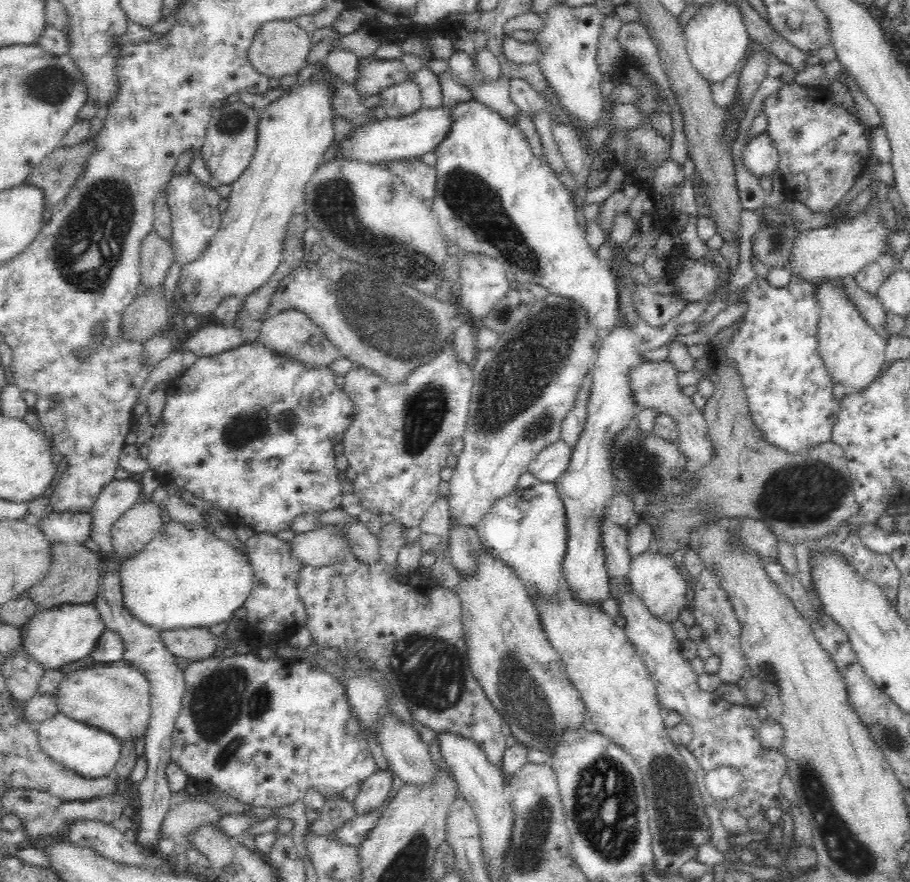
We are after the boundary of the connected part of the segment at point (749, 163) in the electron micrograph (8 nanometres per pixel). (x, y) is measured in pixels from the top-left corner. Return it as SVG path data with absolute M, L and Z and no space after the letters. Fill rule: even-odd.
M767 133L752 138L742 152L742 165L756 179L772 180L779 171L780 155Z

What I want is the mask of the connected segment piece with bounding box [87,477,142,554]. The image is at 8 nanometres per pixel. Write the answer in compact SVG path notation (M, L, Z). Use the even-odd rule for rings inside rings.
M112 477L100 489L87 514L90 515L88 537L100 546L101 554L112 550L111 532L114 524L126 512L125 510L141 497L141 486L130 477L124 479Z

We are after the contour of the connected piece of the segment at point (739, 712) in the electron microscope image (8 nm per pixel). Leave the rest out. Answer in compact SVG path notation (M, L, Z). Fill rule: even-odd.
M629 574L612 577L611 587L613 599L618 605L617 616L624 620L621 628L648 669L661 708L665 713L674 711L681 714L683 721L693 727L694 739L688 750L698 762L697 784L704 801L716 809L726 805L734 807L743 817L753 815L754 812L763 812L763 808L768 805L779 805L779 800L783 798L779 786L781 777L787 774L786 758L779 750L762 745L759 738L762 723L756 712L748 705L729 704L713 692L699 689L698 675L682 655L681 648L678 648L680 640L674 636L670 624L664 624L650 614L638 593L634 591ZM719 766L734 768L742 776L738 792L732 795L730 800L717 799L705 785L706 774L717 770Z

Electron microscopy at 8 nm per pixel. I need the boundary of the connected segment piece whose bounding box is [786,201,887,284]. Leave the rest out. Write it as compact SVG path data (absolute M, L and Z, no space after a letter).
M872 201L865 212L854 218L843 217L833 225L810 228L796 233L791 240L786 267L790 269L792 277L810 284L826 283L842 276L855 276L864 264L880 258L882 240L886 238L886 235L876 203Z

